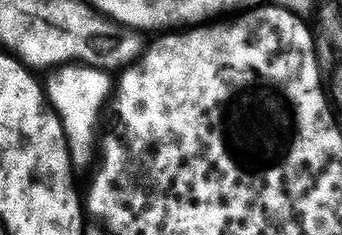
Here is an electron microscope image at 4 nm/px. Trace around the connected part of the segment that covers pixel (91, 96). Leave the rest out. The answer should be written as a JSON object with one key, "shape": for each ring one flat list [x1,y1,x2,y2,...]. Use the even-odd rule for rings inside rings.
{"shape":[[77,63,63,65,55,69,49,76,52,77,50,77,49,80,46,80,48,103,51,104,54,111,58,114,58,118,62,122,68,149,72,155,73,165,75,165,77,169,84,168,91,162,92,155,94,155,93,160,97,155,98,132,96,136,96,127,100,124,100,111,102,111,103,108,106,108,110,97,113,95,114,88,98,88,98,74,92,74,92,68]]}

